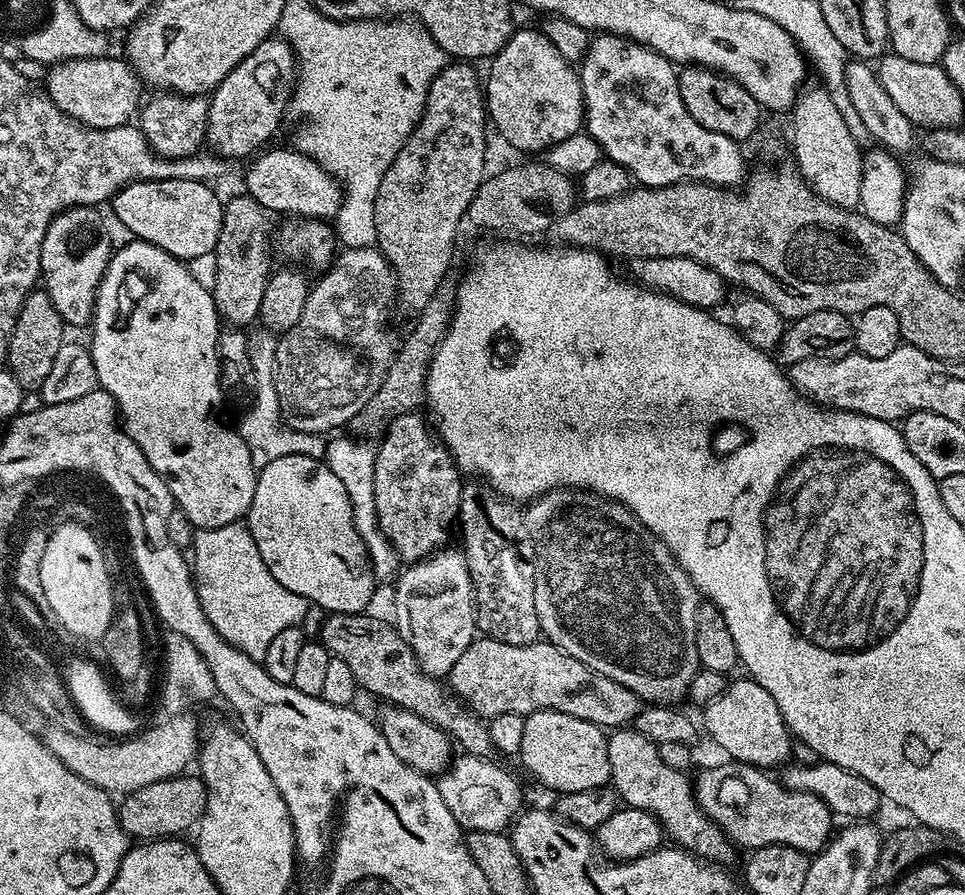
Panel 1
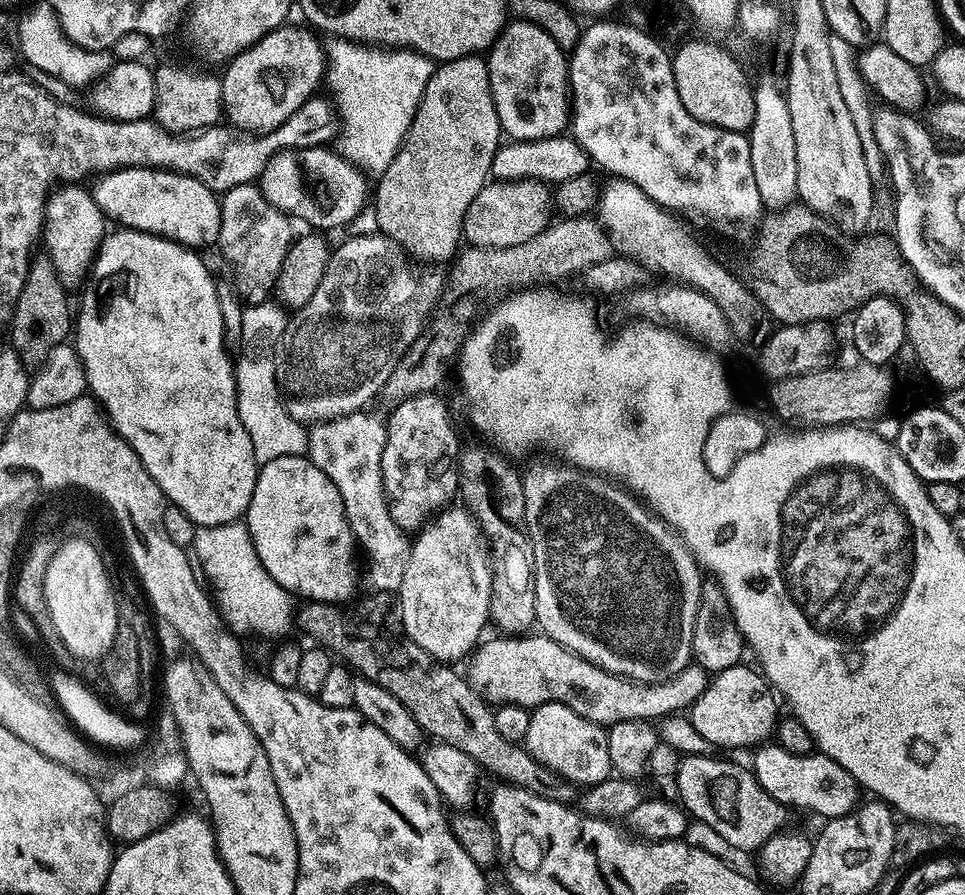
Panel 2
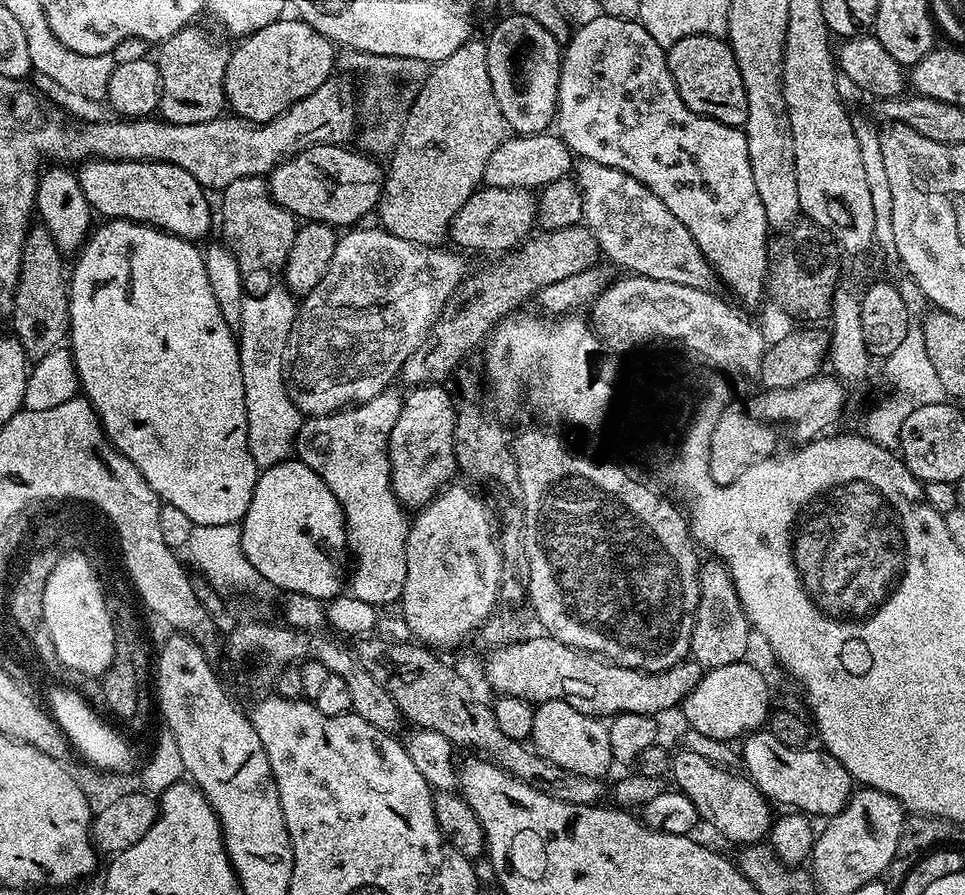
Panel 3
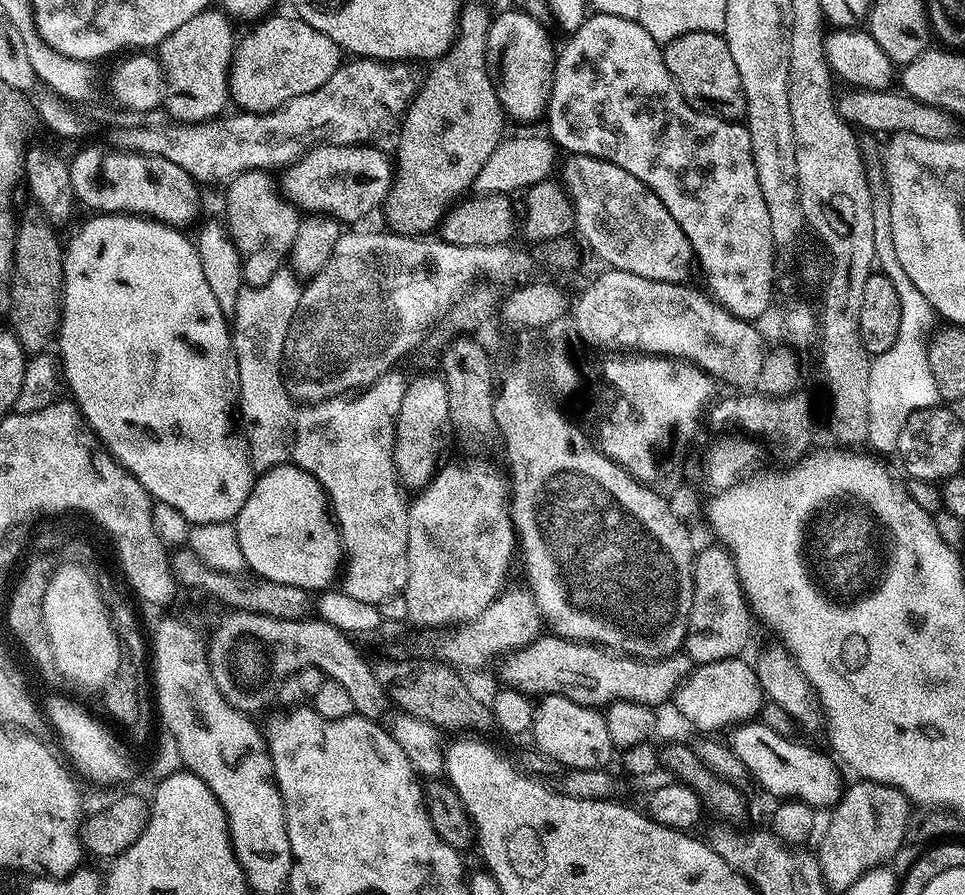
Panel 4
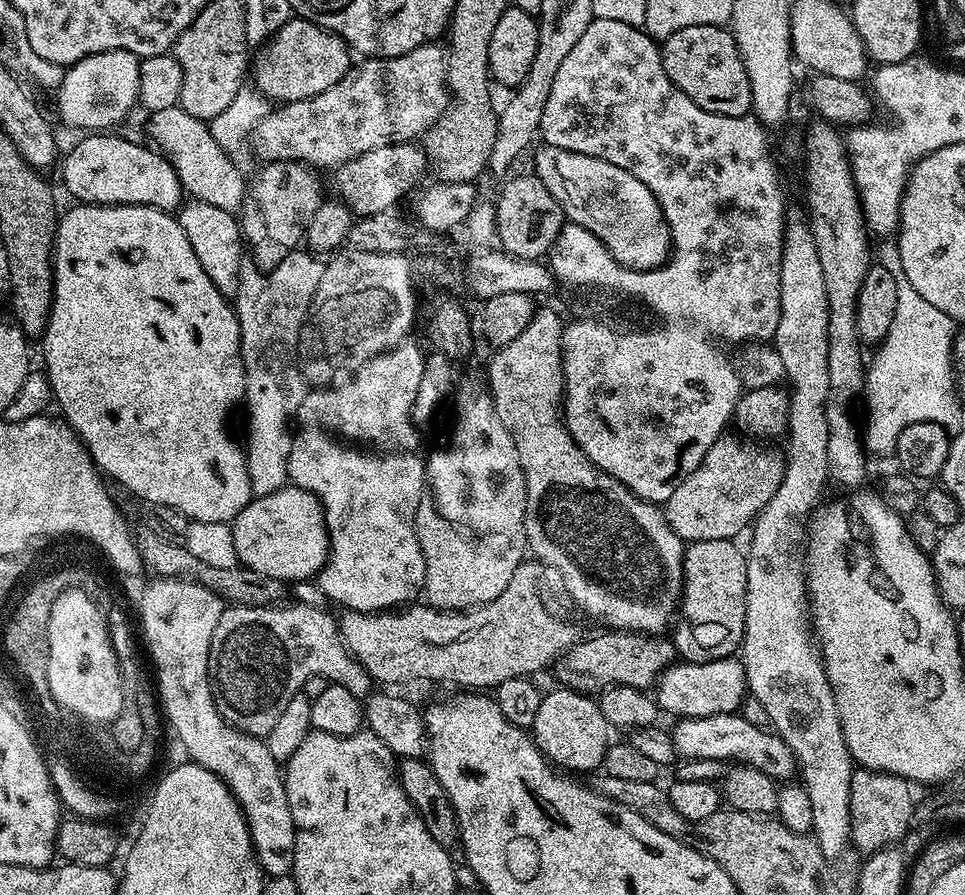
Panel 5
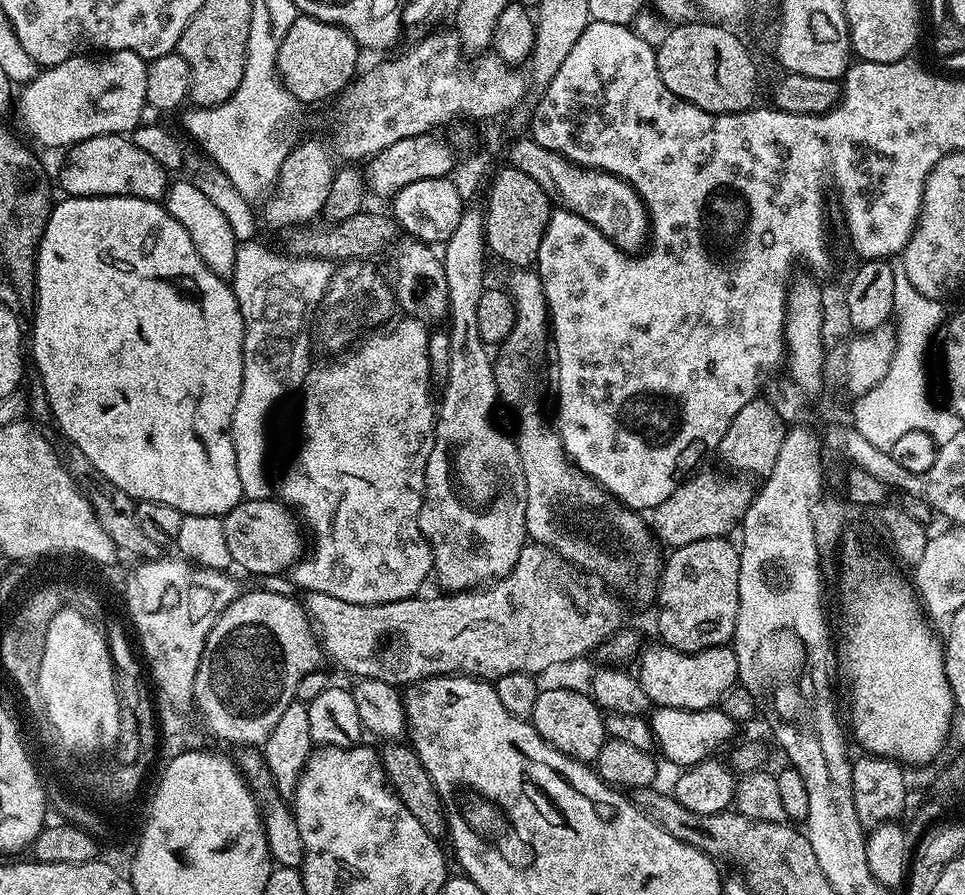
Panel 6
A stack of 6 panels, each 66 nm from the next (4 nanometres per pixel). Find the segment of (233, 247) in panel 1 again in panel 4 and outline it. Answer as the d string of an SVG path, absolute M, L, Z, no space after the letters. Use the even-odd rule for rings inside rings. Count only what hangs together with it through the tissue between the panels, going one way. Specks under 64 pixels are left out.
M265 169L239 172L227 181L228 193L224 196L223 219L232 241L246 254L243 257L244 283L254 288L270 282L270 278L285 267L302 219L296 204L284 194L277 177L275 180L272 176L275 175Z

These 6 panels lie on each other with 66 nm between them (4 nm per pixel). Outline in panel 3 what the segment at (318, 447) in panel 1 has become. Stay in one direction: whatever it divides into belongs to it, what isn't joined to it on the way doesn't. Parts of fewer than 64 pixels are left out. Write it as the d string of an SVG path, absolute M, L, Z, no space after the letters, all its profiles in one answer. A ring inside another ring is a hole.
M274 286L261 296L248 296L242 306L238 329L240 381L244 387L250 454L260 470L289 459L300 435L302 414L292 404L284 385L284 347L297 307L297 297L284 286Z

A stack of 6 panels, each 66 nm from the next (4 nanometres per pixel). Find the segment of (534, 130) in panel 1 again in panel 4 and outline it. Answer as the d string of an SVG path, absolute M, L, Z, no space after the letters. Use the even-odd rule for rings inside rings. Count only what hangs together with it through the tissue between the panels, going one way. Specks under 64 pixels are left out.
M497 11L493 15L490 34L486 34L488 73L492 79L492 85L496 87L500 104L509 117L514 116L518 120L536 120L540 116L541 119L548 107L548 95L552 92L552 70L556 57L554 48L552 52L552 40L544 29L545 25L533 18L529 12L507 11Z

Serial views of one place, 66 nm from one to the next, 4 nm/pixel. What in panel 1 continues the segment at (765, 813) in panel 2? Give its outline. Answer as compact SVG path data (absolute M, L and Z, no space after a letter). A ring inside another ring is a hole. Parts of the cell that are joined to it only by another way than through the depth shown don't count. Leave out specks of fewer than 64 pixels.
M724 762L717 768L704 768L694 776L696 800L704 810L705 816L717 825L729 841L741 844L747 850L755 850L767 844L794 846L800 852L815 854L832 839L834 813L818 798L809 792L801 792L799 788L785 788L779 779L776 780L765 769L756 768L753 764Z

